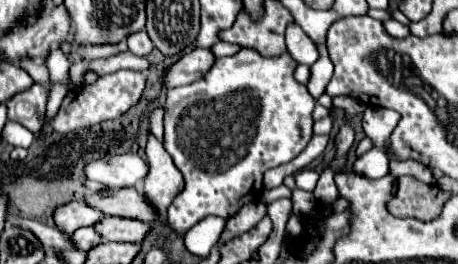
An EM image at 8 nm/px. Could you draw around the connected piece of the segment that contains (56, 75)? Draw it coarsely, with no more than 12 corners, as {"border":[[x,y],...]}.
{"border":[[60,48],[48,54],[50,80],[66,82],[70,62]]}

